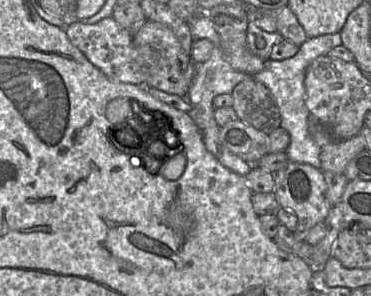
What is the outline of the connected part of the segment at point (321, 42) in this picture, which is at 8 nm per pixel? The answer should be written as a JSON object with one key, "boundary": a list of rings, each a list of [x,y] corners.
{"boundary":[[[340,33],[325,34],[309,38],[300,46],[299,51],[292,57],[276,61],[265,60],[262,71],[253,77],[263,83],[271,91],[281,115],[281,127],[290,135],[290,144],[285,151],[288,160],[295,163],[306,163],[321,169],[321,148],[309,133],[310,112],[306,106],[305,75],[310,63],[319,56],[328,55],[329,51],[342,44]]]}

